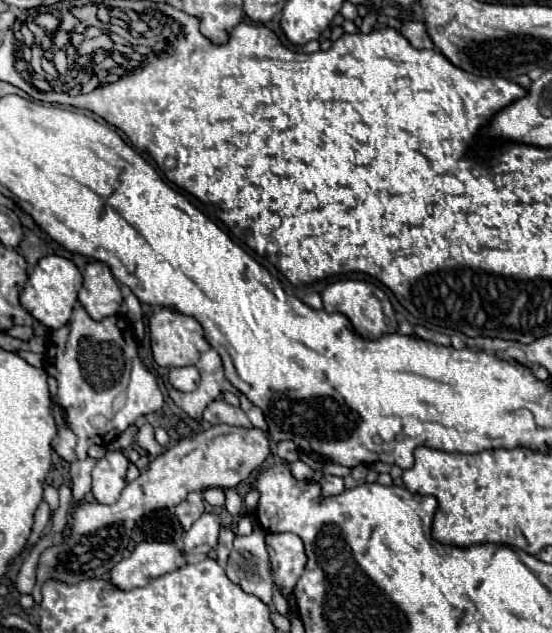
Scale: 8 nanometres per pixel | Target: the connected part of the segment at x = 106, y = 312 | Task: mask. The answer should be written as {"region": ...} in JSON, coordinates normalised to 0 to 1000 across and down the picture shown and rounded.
{"region":[[[174,412],[156,422],[152,450],[141,463],[141,476],[170,507],[214,498],[221,466],[192,415]]]}

